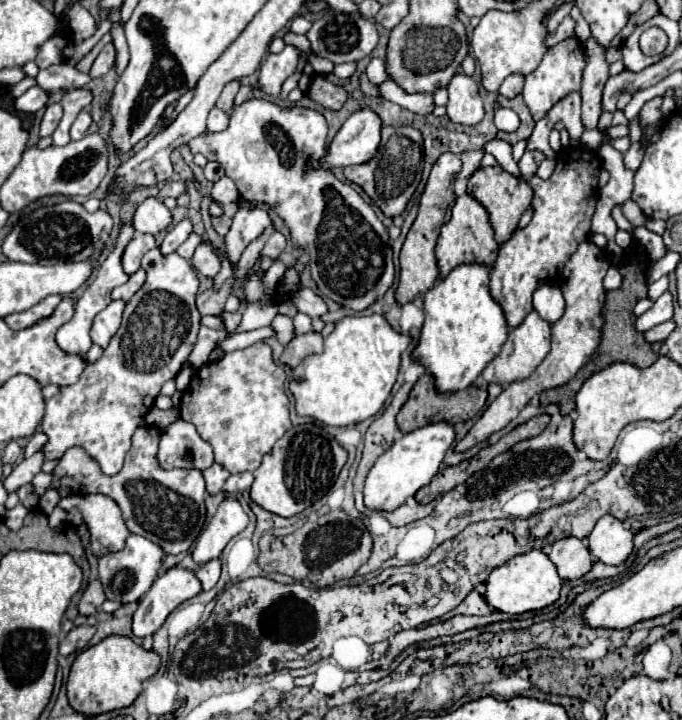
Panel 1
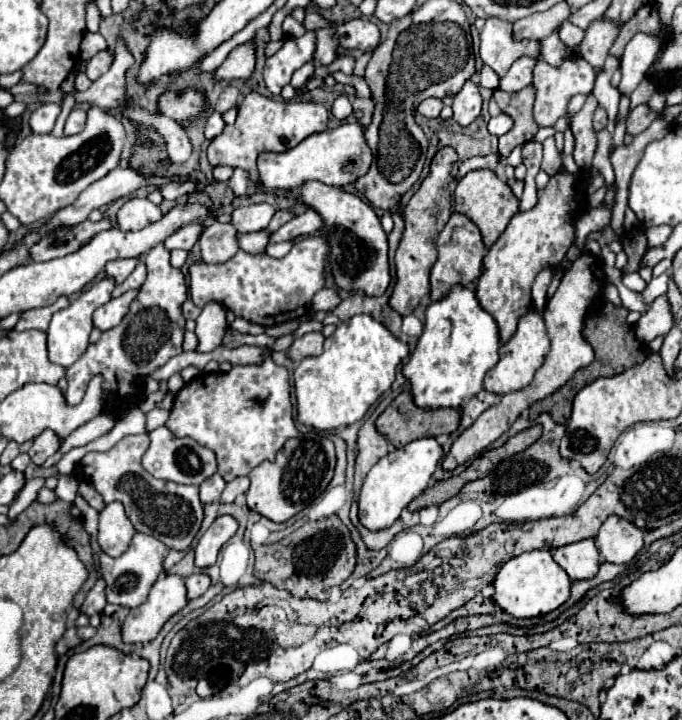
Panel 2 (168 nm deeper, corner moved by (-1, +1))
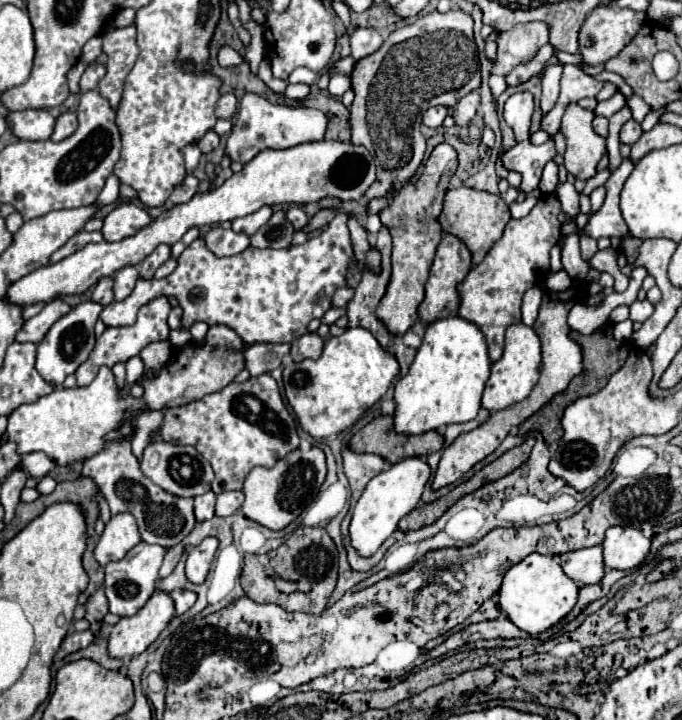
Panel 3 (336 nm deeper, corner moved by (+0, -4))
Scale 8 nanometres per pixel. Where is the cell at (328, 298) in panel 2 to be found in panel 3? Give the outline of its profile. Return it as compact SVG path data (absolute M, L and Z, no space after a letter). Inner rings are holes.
M342 286L336 294L334 294L334 298L332 298L332 304L334 306L346 306L348 302L350 302L350 298L354 296L354 288L348 288L348 286Z

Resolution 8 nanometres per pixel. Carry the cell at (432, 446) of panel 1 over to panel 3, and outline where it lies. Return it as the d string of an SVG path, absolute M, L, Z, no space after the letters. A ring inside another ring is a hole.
M406 458L368 482L366 490L356 502L350 522L350 544L362 558L372 556L382 546L382 542L398 528L400 518L404 518L420 504L420 496L428 478L430 468L422 458Z

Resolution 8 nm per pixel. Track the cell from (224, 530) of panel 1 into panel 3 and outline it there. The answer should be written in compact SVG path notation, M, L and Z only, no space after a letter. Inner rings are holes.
M204 538L198 546L188 550L188 558L186 558L186 578L192 584L202 584L208 576L208 570L212 566L214 554L218 548L218 540L216 538Z

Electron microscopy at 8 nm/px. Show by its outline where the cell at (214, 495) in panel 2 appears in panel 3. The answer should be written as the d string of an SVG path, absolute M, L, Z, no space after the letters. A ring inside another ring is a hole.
M212 490L194 498L194 516L198 524L214 518L214 504L216 504L216 494Z

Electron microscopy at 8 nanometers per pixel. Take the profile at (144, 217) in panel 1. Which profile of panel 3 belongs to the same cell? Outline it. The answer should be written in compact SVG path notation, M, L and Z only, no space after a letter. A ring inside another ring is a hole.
M128 202L128 204L116 206L104 218L104 226L100 232L106 242L118 242L122 238L134 236L138 230L142 230L150 222L152 222L152 218L148 216L148 212L140 204Z

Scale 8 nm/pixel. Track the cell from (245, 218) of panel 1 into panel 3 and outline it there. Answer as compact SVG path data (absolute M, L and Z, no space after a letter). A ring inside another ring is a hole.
M264 206L264 208L256 210L256 212L248 214L248 216L236 218L236 220L232 222L232 230L234 230L234 232L244 232L244 234L252 236L260 226L264 226L264 224L270 220L270 216L272 216L272 208L270 208L270 206Z

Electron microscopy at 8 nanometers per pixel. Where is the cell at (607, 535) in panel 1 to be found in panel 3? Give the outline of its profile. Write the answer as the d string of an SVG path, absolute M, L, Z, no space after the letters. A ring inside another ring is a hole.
M612 526L606 530L604 566L614 570L632 570L644 564L650 554L652 540L646 538L638 528Z

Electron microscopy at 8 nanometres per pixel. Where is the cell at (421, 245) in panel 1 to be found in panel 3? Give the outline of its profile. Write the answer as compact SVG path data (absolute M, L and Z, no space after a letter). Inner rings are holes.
M446 142L438 144L424 164L422 176L414 184L402 186L396 194L396 200L392 200L392 204L384 208L384 212L380 212L382 226L388 228L392 234L392 276L386 294L376 308L376 316L382 320L390 334L402 336L418 320L418 306L424 300L424 284L428 280L436 246L442 238L440 224L432 214L432 204L436 198L438 182L442 180L442 176L446 176L444 186L448 186L457 168L456 164L456 150Z

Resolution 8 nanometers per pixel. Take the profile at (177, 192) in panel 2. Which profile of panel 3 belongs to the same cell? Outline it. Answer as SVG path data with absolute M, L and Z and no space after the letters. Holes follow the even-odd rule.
M188 174L188 176L184 178L184 182L174 188L174 192L172 192L172 196L170 196L170 204L184 204L184 202L188 202L196 192L198 192L198 178L192 176L192 174Z

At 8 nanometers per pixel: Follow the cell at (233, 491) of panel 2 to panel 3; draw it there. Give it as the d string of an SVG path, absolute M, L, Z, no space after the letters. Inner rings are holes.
M222 492L216 500L216 516L230 516L240 510L244 502L244 494L238 492Z

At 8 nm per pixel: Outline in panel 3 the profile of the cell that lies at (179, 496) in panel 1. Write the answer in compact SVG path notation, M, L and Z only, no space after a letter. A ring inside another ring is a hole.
M128 440L112 442L104 452L92 456L92 460L86 460L82 466L82 474L96 480L100 492L108 500L112 514L132 512L144 542L172 548L180 544L188 536L188 532L192 532L192 528L196 526L196 518L192 512L192 498L172 496L164 492L160 486L156 486L150 478L146 478L138 466L138 460L130 450Z

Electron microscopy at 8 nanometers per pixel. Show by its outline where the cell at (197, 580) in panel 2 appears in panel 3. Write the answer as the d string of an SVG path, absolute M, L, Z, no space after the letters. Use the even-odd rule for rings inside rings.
M174 590L174 592L170 592L170 598L174 600L176 616L184 614L196 602L196 594L190 592L190 590Z

